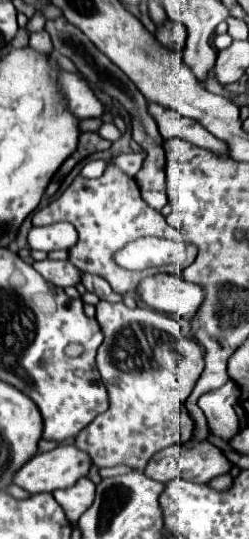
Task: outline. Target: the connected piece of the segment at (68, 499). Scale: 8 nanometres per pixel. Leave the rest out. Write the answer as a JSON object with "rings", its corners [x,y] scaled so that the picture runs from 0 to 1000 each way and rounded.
{"rings":[[[325,885],[293,904],[269,904],[269,907],[229,907],[213,915],[213,922],[229,926],[229,933],[261,944],[261,955],[269,963],[317,963],[317,955],[333,948],[349,948],[349,941],[365,937],[365,926],[382,922],[382,900],[349,889],[349,885]]]}

